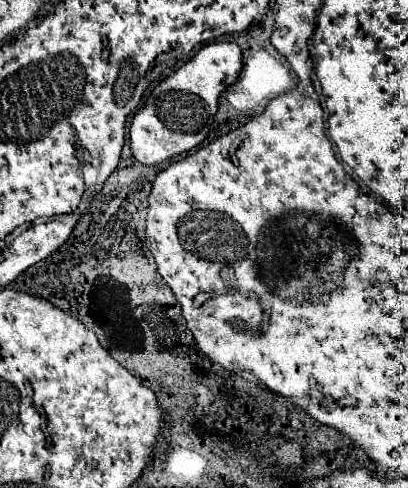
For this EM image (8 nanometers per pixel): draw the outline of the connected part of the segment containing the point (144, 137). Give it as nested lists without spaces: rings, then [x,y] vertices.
[[[215,41],[203,45],[191,61],[161,81],[151,91],[145,107],[135,113],[129,127],[133,157],[143,165],[159,165],[165,159],[199,147],[217,115],[217,101],[221,93],[233,85],[239,71],[241,49],[237,43]]]

